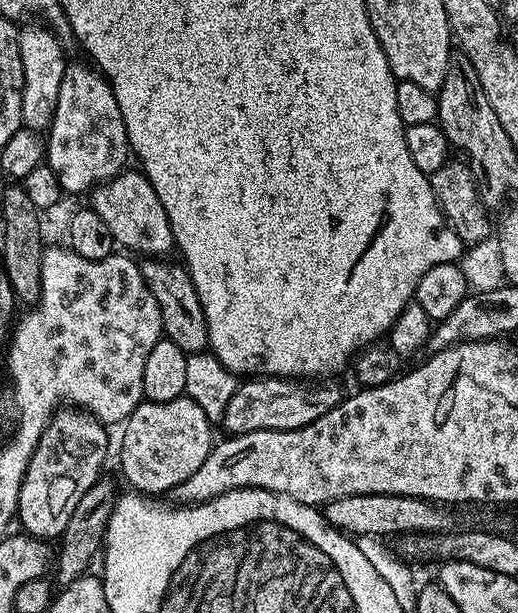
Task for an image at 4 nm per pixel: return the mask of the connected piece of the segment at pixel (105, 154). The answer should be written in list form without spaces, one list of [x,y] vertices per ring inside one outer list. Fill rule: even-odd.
[[[71,61],[64,68],[54,118],[44,142],[45,165],[56,172],[56,180],[67,195],[85,195],[101,182],[115,178],[132,154],[124,116],[120,116],[120,104],[116,104],[110,83],[101,70],[83,62]]]

